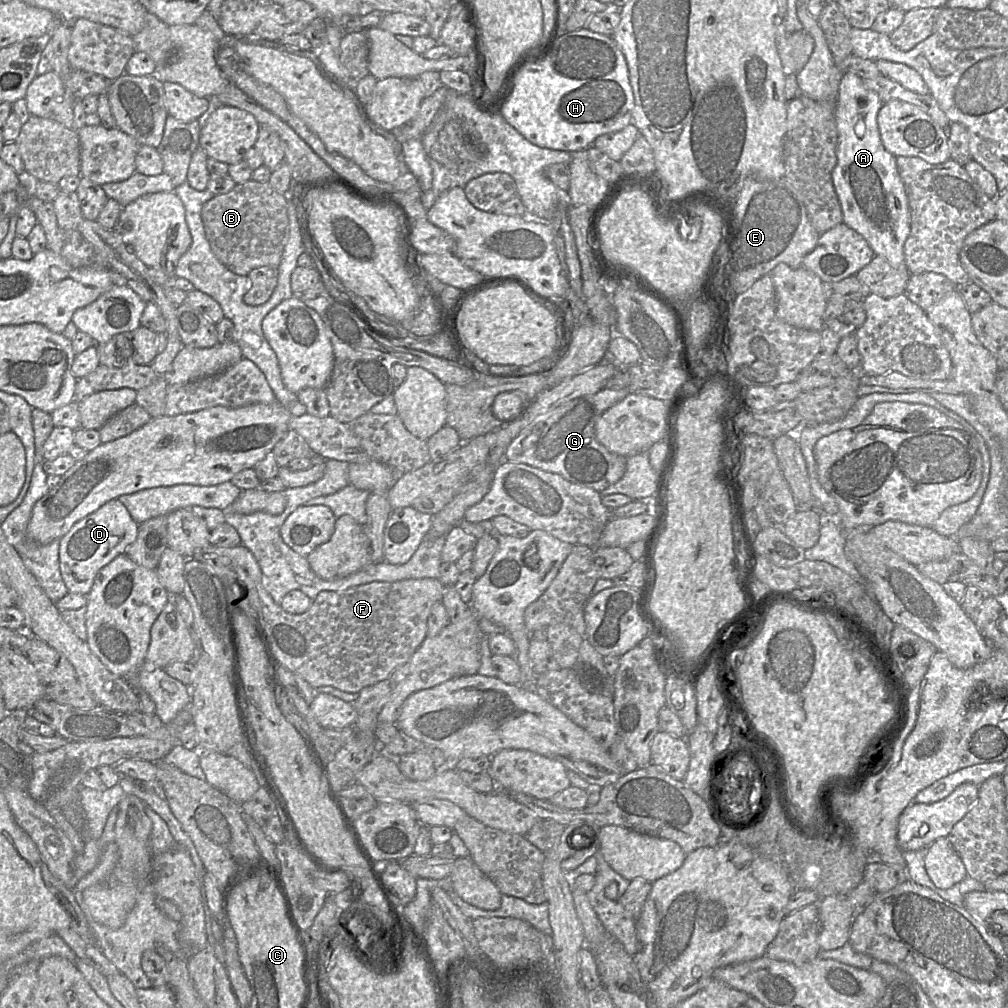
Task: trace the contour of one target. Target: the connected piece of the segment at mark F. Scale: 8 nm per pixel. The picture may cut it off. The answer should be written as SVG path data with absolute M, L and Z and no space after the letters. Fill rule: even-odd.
M208 545L198 550L190 559L205 564L224 583L230 599L249 599L256 611L250 616L260 625L281 665L303 677L314 688L332 686L350 693L359 693L362 689L387 679L410 659L427 637L430 610L435 603L442 601L444 590L444 585L436 578L371 582L344 591L322 591L306 612L290 614L266 590L261 568L255 556L245 546L225 548Z

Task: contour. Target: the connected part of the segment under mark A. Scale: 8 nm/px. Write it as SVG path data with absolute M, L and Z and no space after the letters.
M850 71L844 72L835 109L838 144L832 181L841 206L843 223L859 233L875 255L884 257L892 267L899 268L905 264L904 243L910 232L909 206L905 187L896 166L896 157L885 149L880 138L877 115L883 104L876 92L864 86L861 77Z

